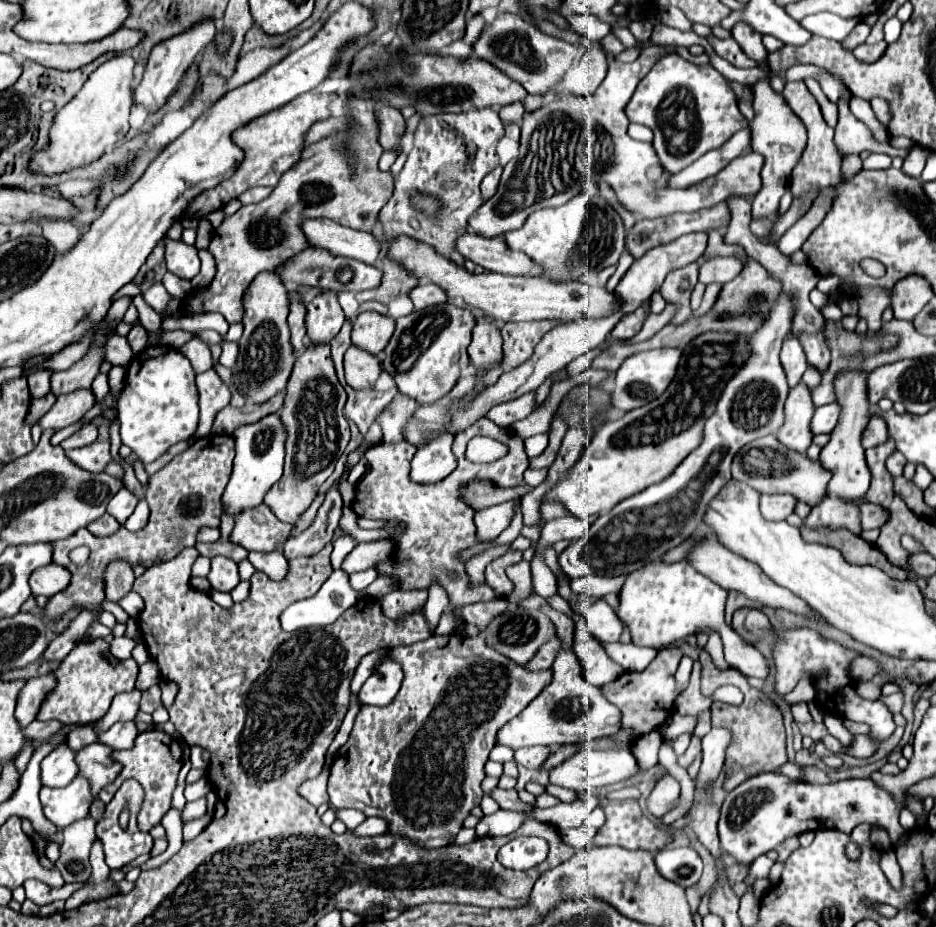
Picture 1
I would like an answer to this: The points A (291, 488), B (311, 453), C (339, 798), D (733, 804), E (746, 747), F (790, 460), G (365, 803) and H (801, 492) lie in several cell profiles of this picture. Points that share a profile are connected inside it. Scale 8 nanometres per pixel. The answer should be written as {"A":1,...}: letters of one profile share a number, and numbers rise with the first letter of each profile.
{"A":1,"B":1,"C":2,"D":3,"E":4,"F":5,"G":2,"H":5}

